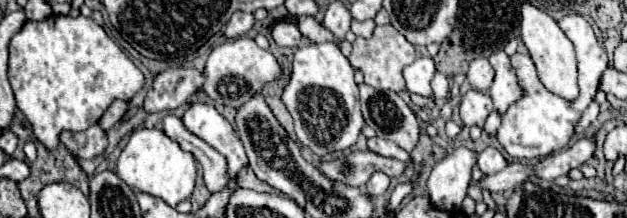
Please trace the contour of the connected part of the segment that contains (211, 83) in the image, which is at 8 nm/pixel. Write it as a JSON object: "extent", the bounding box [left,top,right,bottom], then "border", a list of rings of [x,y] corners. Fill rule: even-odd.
{"extent":[204,37,282,109],"border":[[[238,37],[238,39],[228,39],[226,43],[218,45],[210,53],[204,73],[206,73],[204,93],[208,93],[214,101],[218,101],[222,105],[230,105],[230,107],[238,109],[250,97],[254,97],[266,83],[276,81],[282,75],[282,69],[280,69],[280,63],[276,61],[276,57],[270,51],[260,49],[254,39]]]}

